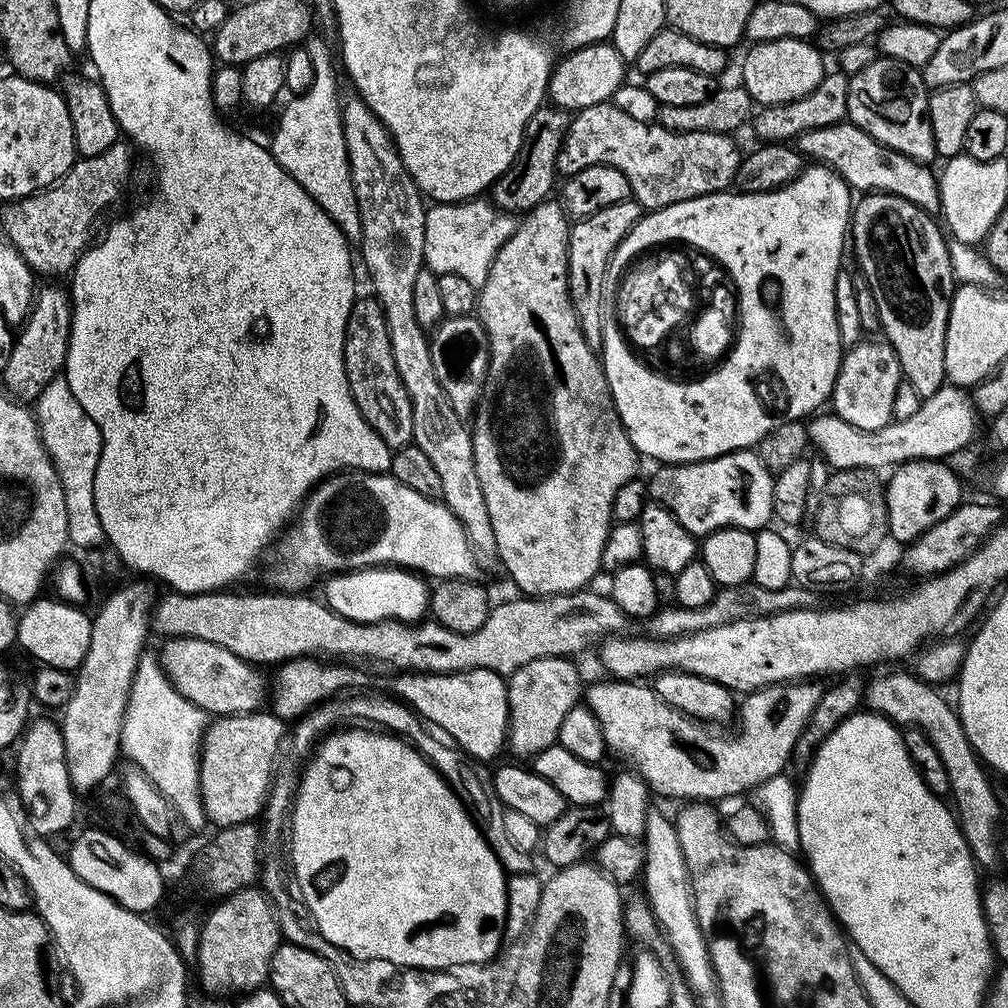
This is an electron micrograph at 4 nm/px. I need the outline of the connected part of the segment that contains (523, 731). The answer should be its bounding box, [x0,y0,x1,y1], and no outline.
[506,656,582,758]

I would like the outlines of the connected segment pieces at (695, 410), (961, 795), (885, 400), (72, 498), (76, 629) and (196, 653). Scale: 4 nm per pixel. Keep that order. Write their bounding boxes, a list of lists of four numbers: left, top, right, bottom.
[[602,332,767,465],[866,671,1000,866],[830,338,901,430],[34,374,105,550],[16,596,92,671],[158,636,264,717]]

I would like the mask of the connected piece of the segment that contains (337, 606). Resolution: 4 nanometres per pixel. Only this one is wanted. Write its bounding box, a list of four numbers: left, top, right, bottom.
[322,568,429,624]

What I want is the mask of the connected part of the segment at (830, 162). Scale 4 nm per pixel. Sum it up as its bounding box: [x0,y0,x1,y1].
[798,122,940,214]

